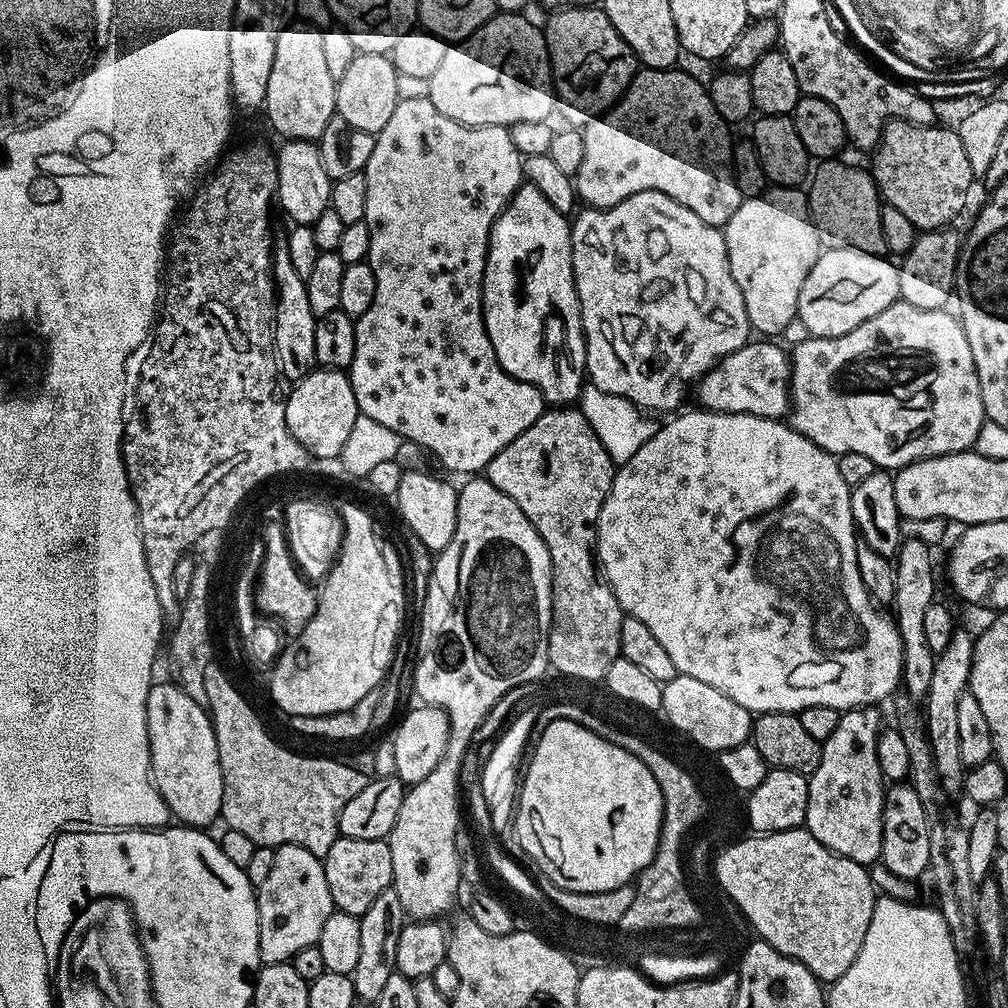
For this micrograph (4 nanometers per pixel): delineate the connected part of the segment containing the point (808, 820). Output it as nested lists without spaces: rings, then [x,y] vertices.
[[[875,707],[853,708],[841,715],[838,727],[830,738],[823,741],[821,762],[808,776],[808,805],[804,824],[808,832],[822,842],[834,854],[850,858],[854,862],[871,866],[879,861],[882,850],[882,814],[886,781],[878,766],[876,738],[880,734],[882,721]]]

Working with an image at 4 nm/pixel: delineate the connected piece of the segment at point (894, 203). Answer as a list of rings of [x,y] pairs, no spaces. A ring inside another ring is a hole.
[[[889,120],[884,126],[880,142],[874,149],[876,165],[870,168],[881,201],[887,207],[899,210],[904,217],[910,218],[920,232],[932,232],[936,228],[946,228],[953,223],[952,219],[968,204],[968,191],[972,188],[974,177],[970,161],[966,158],[965,147],[959,134],[951,127],[912,124],[909,120]]]

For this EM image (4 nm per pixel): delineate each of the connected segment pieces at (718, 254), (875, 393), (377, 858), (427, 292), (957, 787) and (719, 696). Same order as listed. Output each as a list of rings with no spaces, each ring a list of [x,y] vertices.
[[[642,190],[622,202],[618,202],[609,208],[583,209],[577,220],[571,221],[572,226],[572,269],[574,270],[574,282],[576,293],[580,303],[580,317],[584,327],[584,345],[586,346],[586,376],[598,390],[606,390],[610,394],[618,394],[630,402],[634,402],[642,410],[648,408],[668,408],[672,400],[664,396],[664,391],[672,384],[672,379],[688,367],[688,372],[693,378],[699,378],[715,365],[716,361],[736,352],[749,343],[748,332],[753,331],[752,323],[748,321],[746,314],[746,302],[742,302],[742,290],[738,290],[738,282],[734,282],[734,274],[730,274],[730,262],[726,254],[726,242],[723,231],[715,224],[702,222],[694,210],[686,210],[674,198],[670,198],[661,192],[654,190]]]
[[[897,299],[882,314],[874,314],[862,326],[854,326],[841,336],[812,336],[806,342],[795,345],[790,352],[790,424],[810,442],[814,442],[822,450],[833,454],[853,452],[870,458],[877,469],[895,470],[905,468],[910,462],[921,460],[927,456],[941,456],[955,452],[969,451],[978,438],[978,430],[986,423],[982,406],[982,386],[978,386],[978,374],[974,370],[974,354],[970,354],[970,342],[966,342],[964,327],[951,311],[918,310],[918,306],[910,306],[910,302]]]
[[[339,835],[322,859],[326,870],[326,886],[330,886],[333,905],[351,916],[364,916],[374,898],[393,885],[392,859],[387,839],[367,840]]]
[[[415,96],[400,100],[394,106],[394,114],[386,121],[386,126],[375,133],[374,151],[370,154],[370,162],[366,162],[363,174],[366,178],[366,214],[364,221],[370,230],[370,250],[367,263],[374,270],[374,282],[378,282],[378,290],[374,290],[374,302],[370,302],[370,310],[355,321],[356,349],[350,369],[350,379],[356,404],[360,415],[372,418],[389,427],[405,441],[413,440],[421,444],[428,452],[433,452],[452,472],[468,472],[464,474],[480,474],[488,464],[522,430],[530,430],[534,422],[546,410],[546,401],[533,384],[516,380],[500,369],[498,358],[494,354],[494,346],[486,334],[484,325],[484,309],[480,302],[480,289],[484,282],[484,267],[488,257],[488,243],[492,227],[500,212],[508,205],[508,200],[516,193],[525,179],[524,166],[519,150],[514,146],[514,138],[510,138],[508,128],[503,124],[494,126],[470,126],[462,122],[454,122],[454,118],[446,118],[438,106],[427,96]]]
[[[958,630],[950,638],[946,650],[936,658],[934,678],[930,678],[930,690],[922,701],[925,729],[928,731],[930,750],[933,751],[934,766],[937,767],[940,789],[949,797],[960,796],[964,786],[966,765],[962,762],[960,752],[960,735],[958,735],[958,698],[969,691],[968,679],[971,672],[971,659],[974,658],[976,641],[972,633]]]
[[[676,675],[668,684],[663,685],[662,716],[665,716],[684,736],[689,736],[700,748],[709,748],[713,754],[719,754],[728,748],[749,743],[753,713],[748,712],[734,698],[726,698],[722,690],[714,690],[714,686],[706,686],[706,682],[698,682],[698,678]]]

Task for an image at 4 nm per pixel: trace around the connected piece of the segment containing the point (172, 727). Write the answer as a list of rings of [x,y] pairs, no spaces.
[[[175,683],[153,684],[152,692],[146,698],[146,730],[152,767],[151,778],[156,783],[160,797],[166,802],[169,813],[181,825],[203,830],[211,829],[211,824],[220,820],[224,779],[218,758],[218,742],[207,711],[181,692]]]

